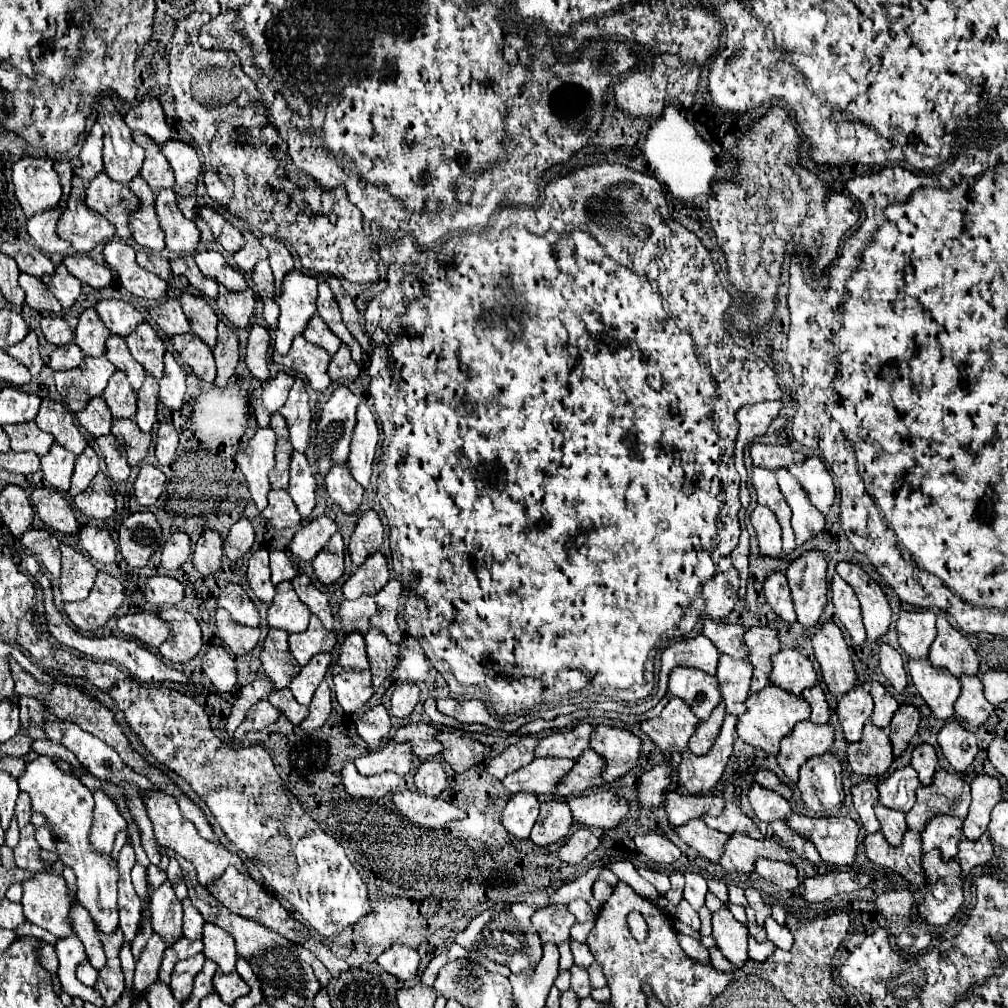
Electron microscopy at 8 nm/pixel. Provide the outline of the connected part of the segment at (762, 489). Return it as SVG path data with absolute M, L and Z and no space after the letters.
M754 465L754 467L752 467L752 485L754 485L754 489L756 489L758 503L770 507L770 509L776 513L778 523L780 523L780 527L782 527L784 555L790 555L792 549L796 547L794 531L792 531L792 525L790 525L792 511L790 511L784 495L778 491L778 483L776 483L774 471L770 471L768 467Z

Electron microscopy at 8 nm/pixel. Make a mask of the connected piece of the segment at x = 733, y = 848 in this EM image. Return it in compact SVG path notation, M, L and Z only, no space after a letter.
M734 833L726 845L726 853L720 859L720 865L724 869L732 871L754 871L754 863L758 857L766 859L778 859L778 861L792 861L792 851L788 847L782 847L774 839L762 839L756 841L748 835Z

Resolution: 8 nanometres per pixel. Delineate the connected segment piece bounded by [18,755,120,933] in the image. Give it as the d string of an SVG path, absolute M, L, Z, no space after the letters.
M38 755L26 763L24 773L18 777L20 791L28 793L34 811L48 817L52 825L52 837L56 841L58 857L64 865L70 865L78 877L78 903L86 907L94 923L104 931L112 933L118 927L118 861L110 853L94 851L90 845L90 829L94 821L94 797L88 787L84 787L76 777L62 773L50 757Z

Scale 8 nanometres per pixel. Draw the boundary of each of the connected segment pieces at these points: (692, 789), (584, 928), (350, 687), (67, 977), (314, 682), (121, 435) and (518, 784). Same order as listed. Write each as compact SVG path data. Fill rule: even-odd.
M726 715L720 735L706 755L698 757L692 751L686 751L682 755L682 761L678 765L678 779L680 779L680 785L690 795L702 795L720 781L726 769L726 763L734 751L736 723L738 723L738 717Z
M586 921L586 923L574 923L574 927L572 927L572 937L574 937L576 941L586 941L588 933L592 931L592 927L594 927L594 921Z
M362 671L362 673L338 673L334 675L334 693L338 703L346 713L356 713L358 709L364 707L364 703L372 697L372 673Z
M76 935L60 939L56 943L56 953L58 953L58 959L60 959L58 979L62 983L62 989L71 997L80 998L82 1001L90 1001L96 1007L102 1007L104 1001L99 992L94 990L93 987L82 984L76 977L77 966L84 961L88 961L82 941Z
M318 653L292 679L292 683L288 687L294 693L294 697L296 697L298 703L302 703L302 705L308 705L310 703L314 691L318 689L318 683L324 679L324 673L326 673L330 661L332 661L332 655L330 653Z
M114 419L112 421L112 433L124 445L130 467L134 467L136 463L140 463L146 457L152 437L148 433L142 433L132 419Z
M540 757L534 759L530 765L514 771L506 779L502 779L504 787L510 793L518 791L534 791L536 795L554 795L558 783L572 771L572 759L558 759L558 757Z

